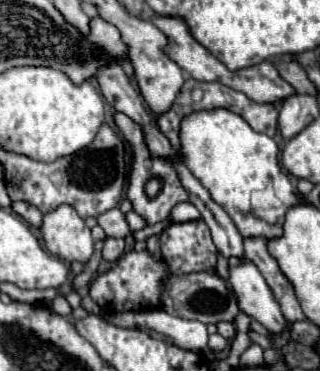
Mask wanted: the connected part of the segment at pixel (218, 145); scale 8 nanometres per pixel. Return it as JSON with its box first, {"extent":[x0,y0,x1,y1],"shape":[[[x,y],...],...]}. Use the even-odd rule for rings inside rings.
{"extent":[181,109,303,239],"shape":[[[213,109],[183,119],[181,149],[189,171],[197,175],[201,185],[213,195],[213,201],[225,207],[241,237],[257,235],[263,239],[275,239],[283,235],[285,213],[303,203],[303,195],[291,183],[289,175],[281,171],[279,149],[271,137],[253,131],[245,119],[229,109]],[[253,193],[261,195],[255,205],[251,203]]]}

